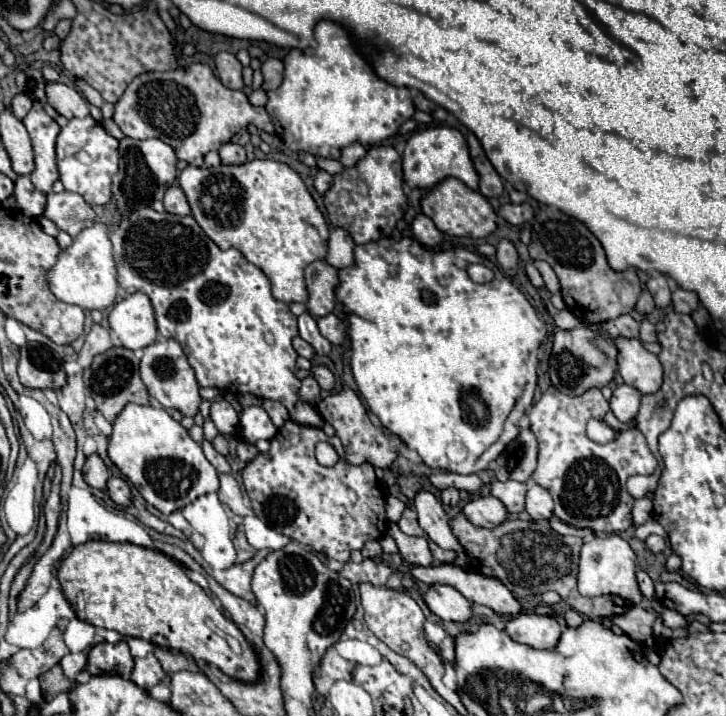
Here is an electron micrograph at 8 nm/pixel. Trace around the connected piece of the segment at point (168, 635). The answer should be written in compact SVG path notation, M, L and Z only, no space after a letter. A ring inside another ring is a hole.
M87 541L87 545L73 547L73 551L63 559L57 579L73 607L79 593L85 597L85 611L77 613L83 621L95 627L113 629L123 637L139 637L161 649L175 649L193 659L203 659L237 681L257 681L261 663L255 649L237 629L237 625L215 605L211 593L203 591L195 581L189 579L177 559L131 543ZM209 621L213 621L217 631L237 637L243 651L233 653L227 641L215 633Z

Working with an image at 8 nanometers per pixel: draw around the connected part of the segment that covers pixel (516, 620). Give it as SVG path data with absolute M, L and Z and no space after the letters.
M519 613L507 621L505 631L517 643L525 643L535 649L551 649L559 641L561 625L549 615Z

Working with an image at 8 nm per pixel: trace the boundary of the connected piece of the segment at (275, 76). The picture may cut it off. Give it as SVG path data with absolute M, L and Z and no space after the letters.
M267 59L261 65L261 71L263 71L263 89L265 91L277 89L281 85L281 79L283 79L283 63L281 63L281 59Z

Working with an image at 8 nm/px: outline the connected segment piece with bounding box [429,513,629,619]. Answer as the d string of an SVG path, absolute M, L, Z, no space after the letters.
M461 513L451 519L451 527L459 537L461 545L465 547L463 553L443 551L439 545L429 541L429 549L439 563L455 563L467 571L477 571L489 577L497 577L503 581L517 599L539 597L541 593L553 589L561 595L561 599L587 615L589 619L605 619L619 613L625 613L629 603L617 595L601 595L601 597L583 597L577 591L577 563L579 563L579 549L583 545L581 537L561 535L557 533L549 521L521 521L521 519L507 519L495 529L483 529L471 525Z

